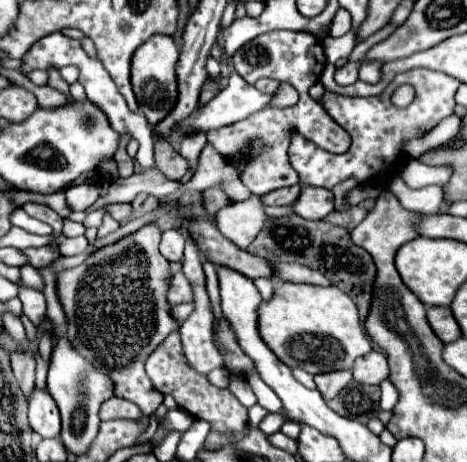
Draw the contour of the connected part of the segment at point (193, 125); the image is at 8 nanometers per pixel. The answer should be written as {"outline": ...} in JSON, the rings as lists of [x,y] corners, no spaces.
{"outline":[[[222,33],[218,35],[218,39],[216,39],[216,43],[218,43],[218,47],[220,47],[220,51],[222,51],[222,57],[220,57],[220,67],[222,67],[222,73],[230,73],[230,85],[224,89],[224,91],[220,91],[208,105],[204,105],[204,107],[198,107],[184,123],[180,123],[182,125],[182,129],[184,131],[190,131],[190,129],[198,129],[198,131],[208,131],[208,129],[216,129],[216,127],[224,127],[224,125],[230,125],[230,123],[236,123],[236,121],[240,121],[240,119],[246,119],[248,115],[252,115],[252,113],[256,113],[256,111],[260,111],[260,109],[264,109],[264,105],[266,105],[266,95],[264,93],[260,93],[254,85],[248,85],[246,81],[242,81],[242,77],[238,77],[238,73],[234,71],[234,67],[228,63],[228,53],[226,53],[226,49],[224,49],[224,37],[222,37]]]}

